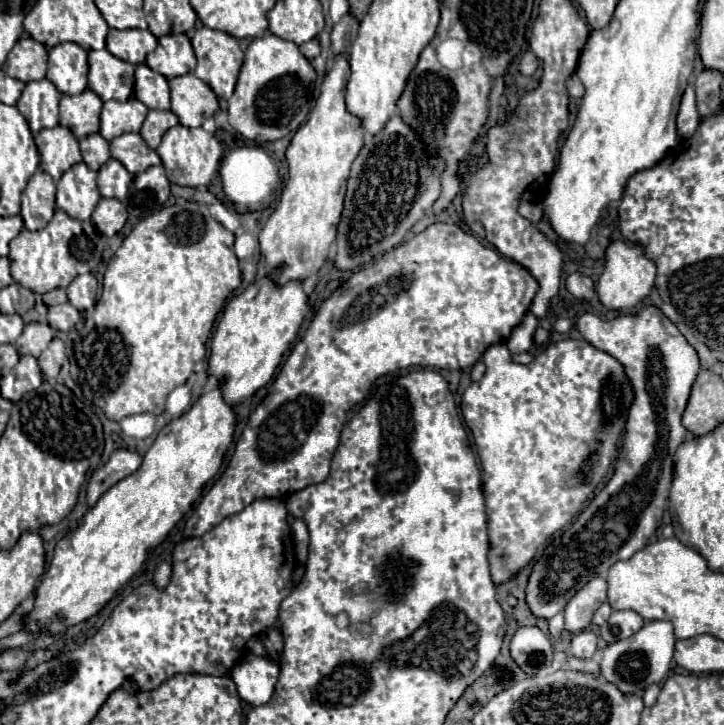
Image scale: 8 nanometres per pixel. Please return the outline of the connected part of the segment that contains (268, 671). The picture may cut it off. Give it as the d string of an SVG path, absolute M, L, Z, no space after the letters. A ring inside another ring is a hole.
M250 655L232 669L232 681L236 683L240 699L258 707L274 695L278 673L280 669L272 659Z

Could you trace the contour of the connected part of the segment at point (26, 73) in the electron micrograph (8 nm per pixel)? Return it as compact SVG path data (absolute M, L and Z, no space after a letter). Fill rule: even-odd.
M22 37L22 39L18 39L16 47L8 53L6 63L8 63L8 75L12 75L14 79L20 79L22 83L44 79L46 67L48 67L48 51L42 43L36 43L32 37Z

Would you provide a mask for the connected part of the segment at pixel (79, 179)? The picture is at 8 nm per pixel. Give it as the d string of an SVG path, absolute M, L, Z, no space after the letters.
M84 163L70 167L56 185L56 205L74 219L90 219L98 201L96 173L84 167Z

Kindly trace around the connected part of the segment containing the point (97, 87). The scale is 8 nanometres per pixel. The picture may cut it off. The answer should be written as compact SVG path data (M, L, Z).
M90 51L88 53L90 73L88 87L100 95L102 101L116 99L124 101L132 97L134 91L134 65L114 57L110 51Z

